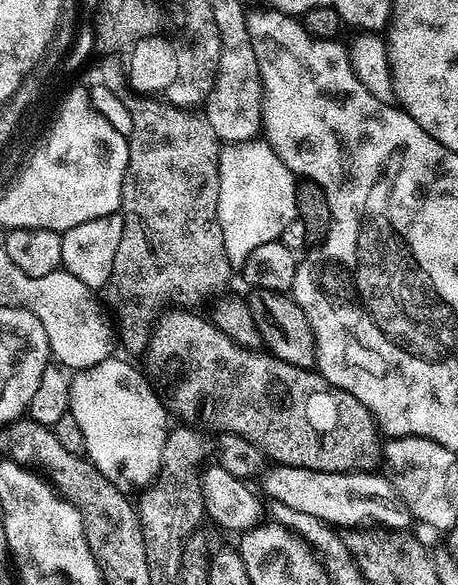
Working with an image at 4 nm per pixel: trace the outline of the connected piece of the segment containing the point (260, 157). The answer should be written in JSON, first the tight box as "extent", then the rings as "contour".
{"extent":[219,141,297,267],"contour":[[[266,141],[237,142],[220,149],[219,223],[231,267],[243,267],[255,248],[282,239],[285,228],[297,217],[296,185],[296,175]]]}

